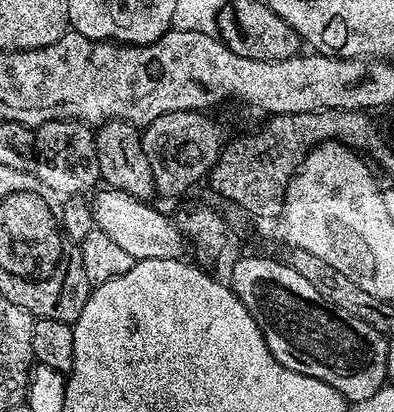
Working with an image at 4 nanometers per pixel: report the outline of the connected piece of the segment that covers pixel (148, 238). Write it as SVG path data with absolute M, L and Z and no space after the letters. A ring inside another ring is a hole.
M109 186L103 187L94 198L92 207L95 229L108 234L108 238L113 238L121 248L128 250L128 254L132 254L134 261L152 258L181 260L187 255L185 253L188 252L186 235L175 226L173 219L167 213L165 216L160 209L153 208L153 203Z

